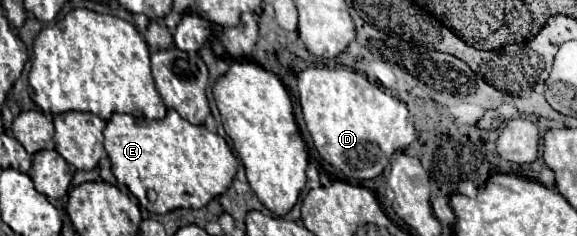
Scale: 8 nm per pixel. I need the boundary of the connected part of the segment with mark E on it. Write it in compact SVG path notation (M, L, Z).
M174 109L160 121L114 115L104 129L104 147L112 161L112 173L126 185L144 209L164 215L174 209L200 209L222 195L238 169L238 161L228 143L210 133L204 125L192 125Z

